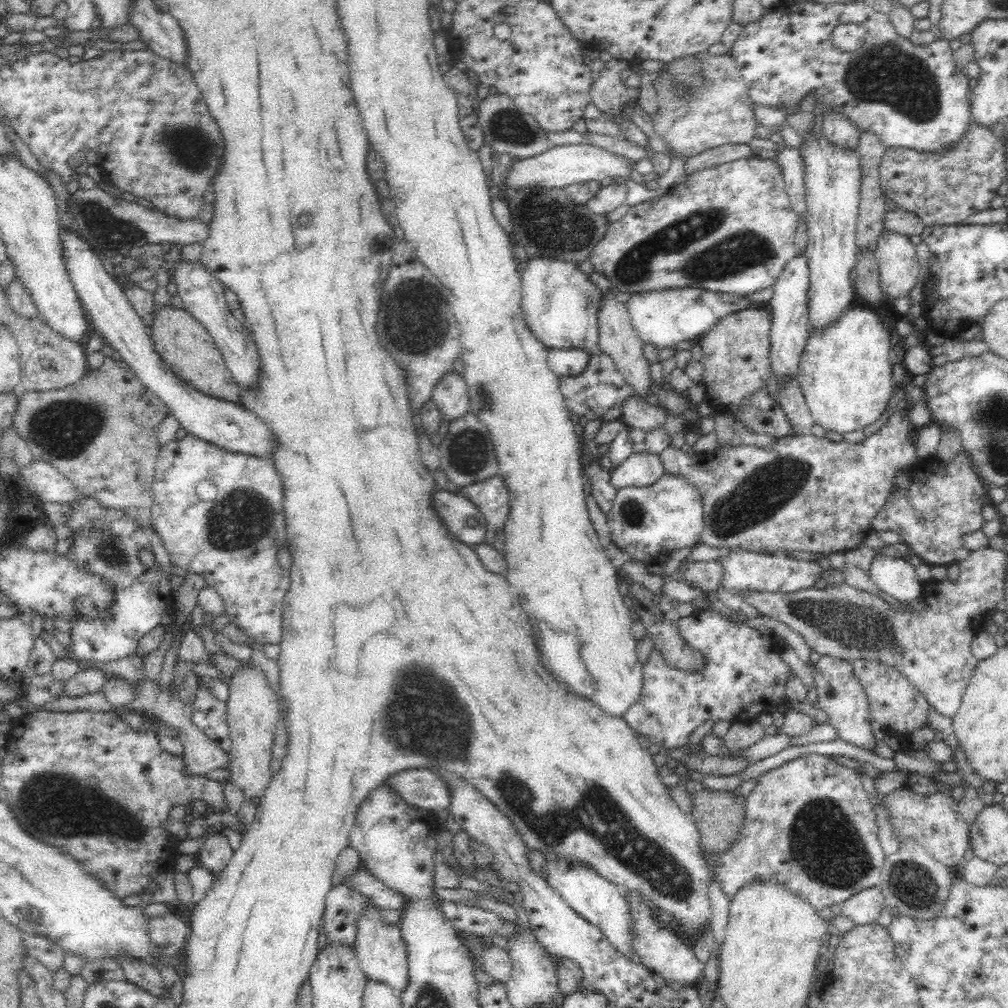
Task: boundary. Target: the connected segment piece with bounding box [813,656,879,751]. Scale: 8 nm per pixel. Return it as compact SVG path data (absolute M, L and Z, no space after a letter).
M822 656L815 664L813 684L818 695L818 707L829 716L827 722L836 728L840 739L871 751L879 742L872 737L866 691L854 674L851 662L836 656Z

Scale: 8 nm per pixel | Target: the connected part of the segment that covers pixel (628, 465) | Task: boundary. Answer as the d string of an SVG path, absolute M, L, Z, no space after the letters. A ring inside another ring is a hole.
M641 452L631 454L610 470L609 481L616 489L652 484L665 473L659 455Z

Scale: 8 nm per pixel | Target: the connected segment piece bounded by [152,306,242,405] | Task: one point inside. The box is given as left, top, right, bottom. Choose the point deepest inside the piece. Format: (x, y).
(184, 344)

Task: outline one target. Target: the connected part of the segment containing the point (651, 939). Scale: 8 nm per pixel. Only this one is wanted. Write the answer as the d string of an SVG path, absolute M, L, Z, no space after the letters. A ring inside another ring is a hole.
M625 894L630 913L632 913L632 925L634 925L634 951L642 960L642 964L655 975L660 975L669 983L676 982L680 986L696 986L703 978L704 964L702 964L683 938L677 935L670 926L664 922L658 922L650 915L650 904L647 904L637 894Z

